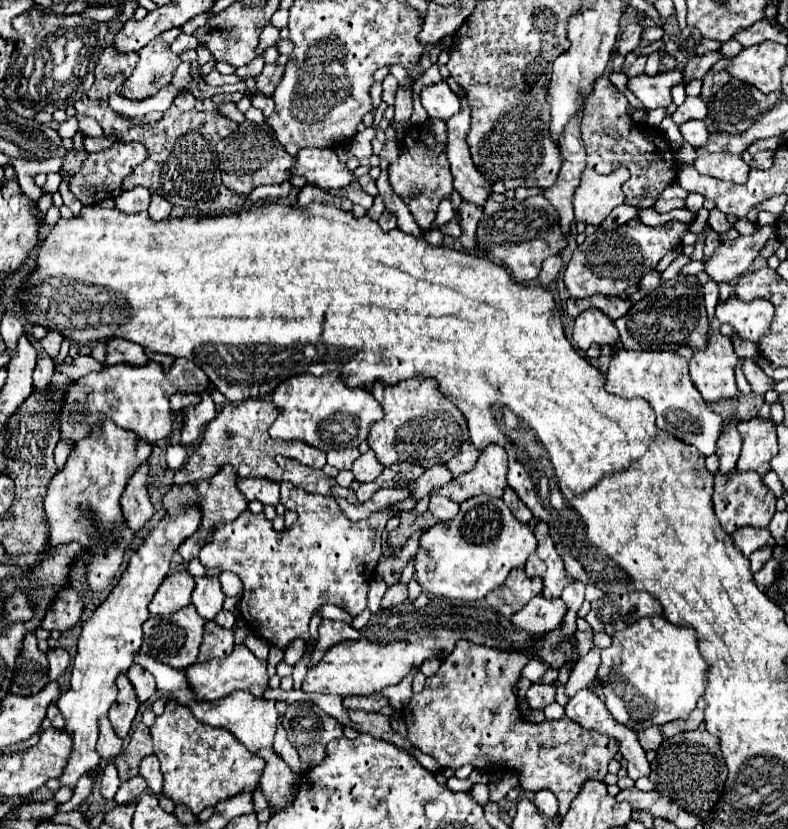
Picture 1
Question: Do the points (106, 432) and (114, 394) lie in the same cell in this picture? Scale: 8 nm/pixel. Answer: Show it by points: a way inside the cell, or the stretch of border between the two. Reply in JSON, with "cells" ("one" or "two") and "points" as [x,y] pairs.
{"cells":"two","points":[[73,447],[79,444],[80,440],[87,438],[96,426],[105,421],[114,421],[121,429],[133,433],[141,441],[154,445]]}

